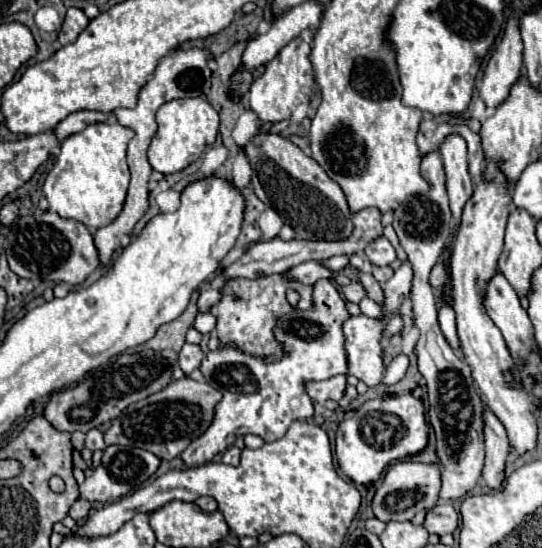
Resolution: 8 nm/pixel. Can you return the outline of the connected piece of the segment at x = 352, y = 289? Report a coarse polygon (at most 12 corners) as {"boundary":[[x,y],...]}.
{"boundary":[[356,281],[342,287],[348,301],[360,303],[366,295],[362,285]]}

